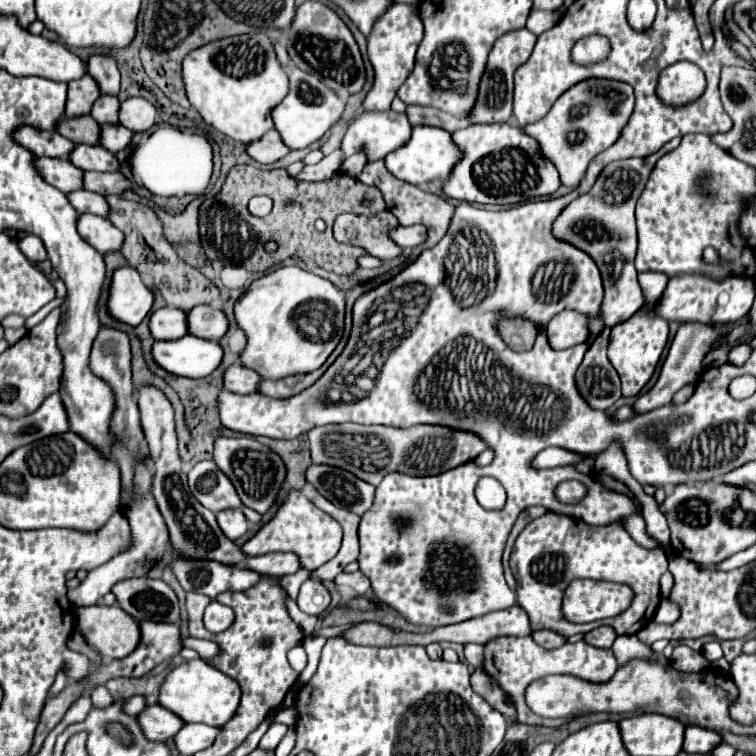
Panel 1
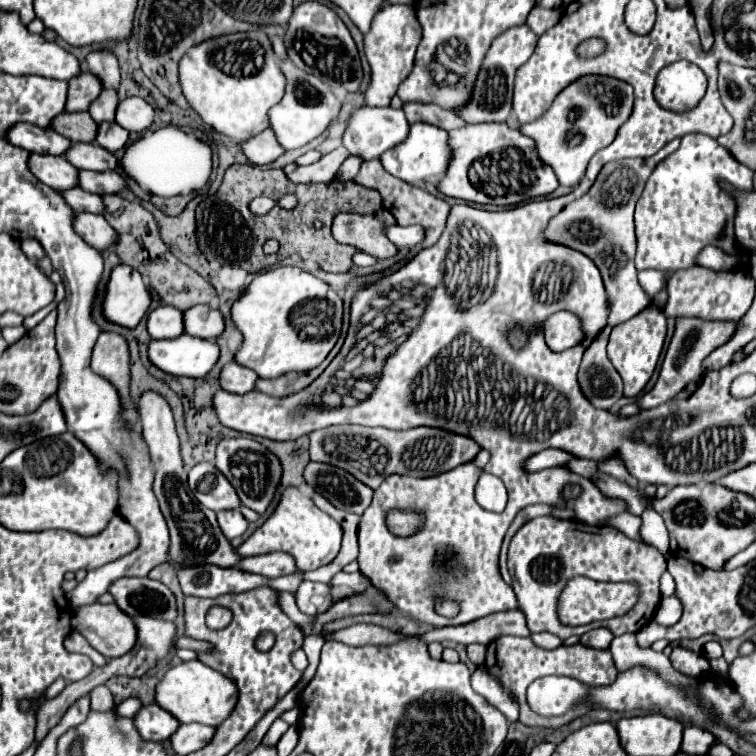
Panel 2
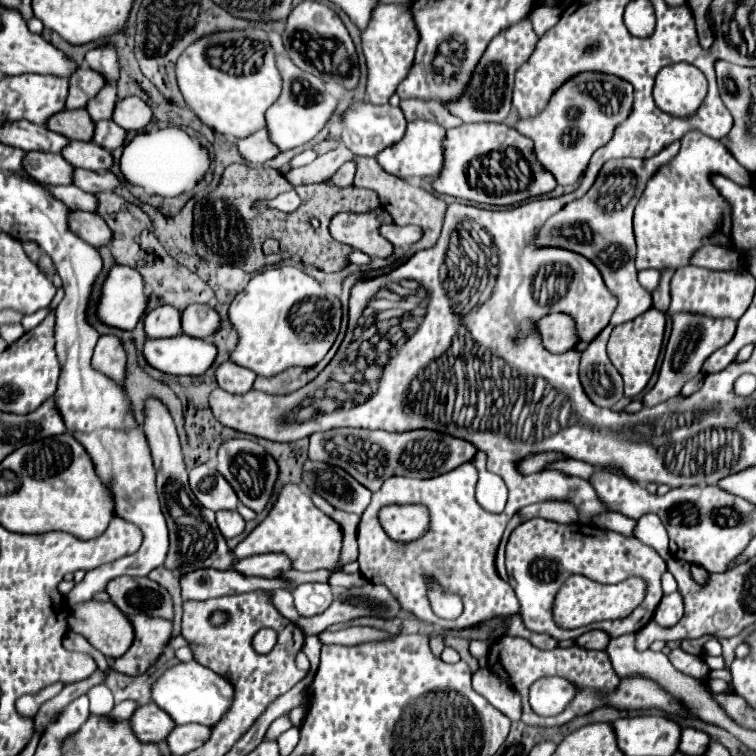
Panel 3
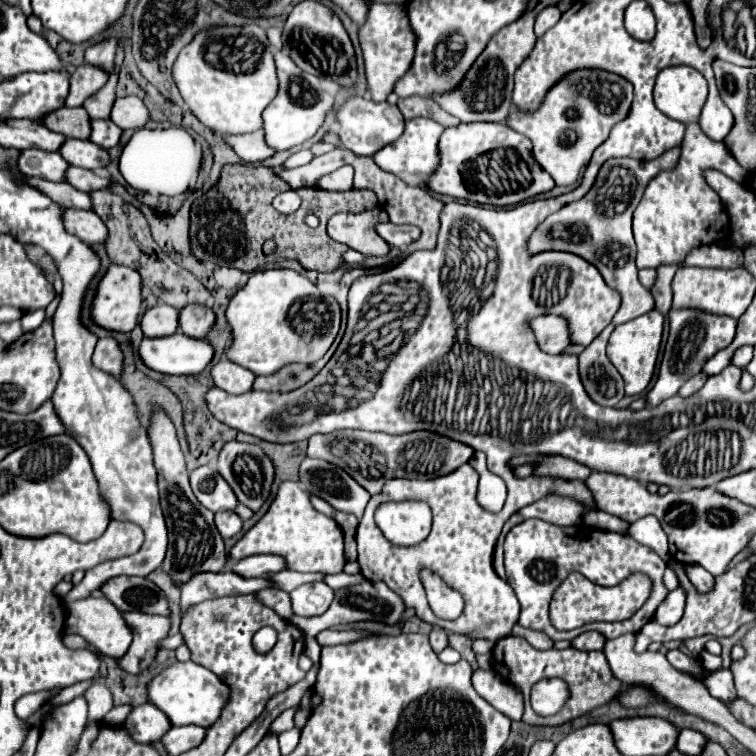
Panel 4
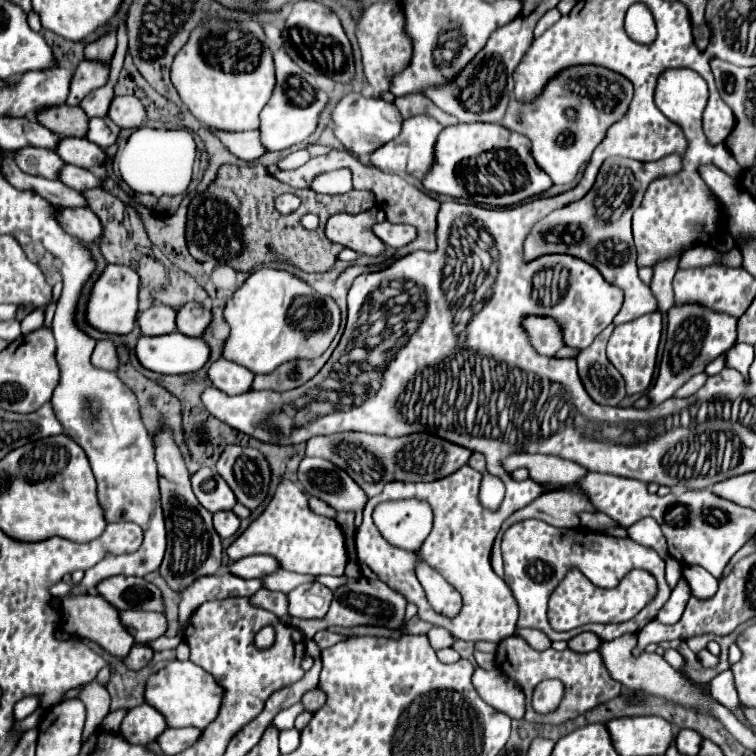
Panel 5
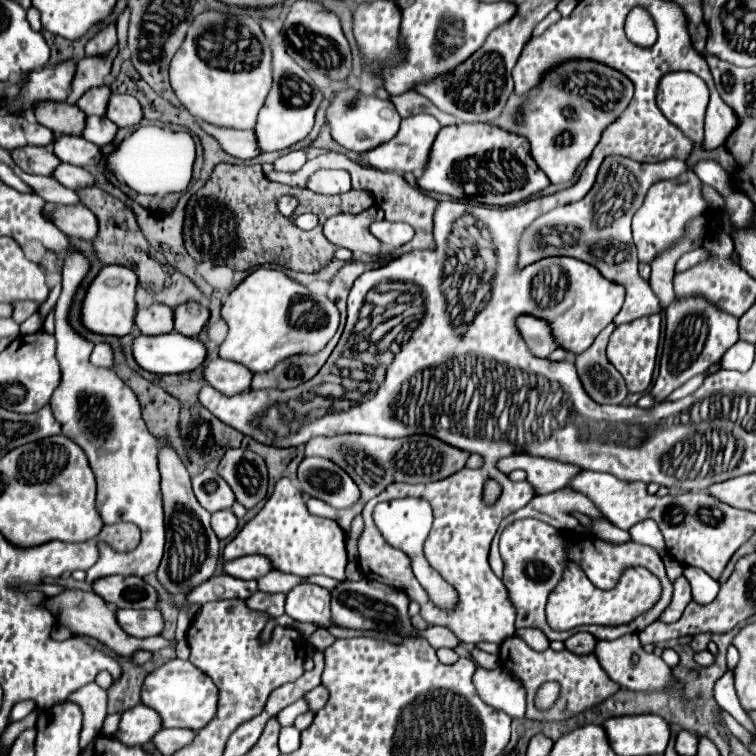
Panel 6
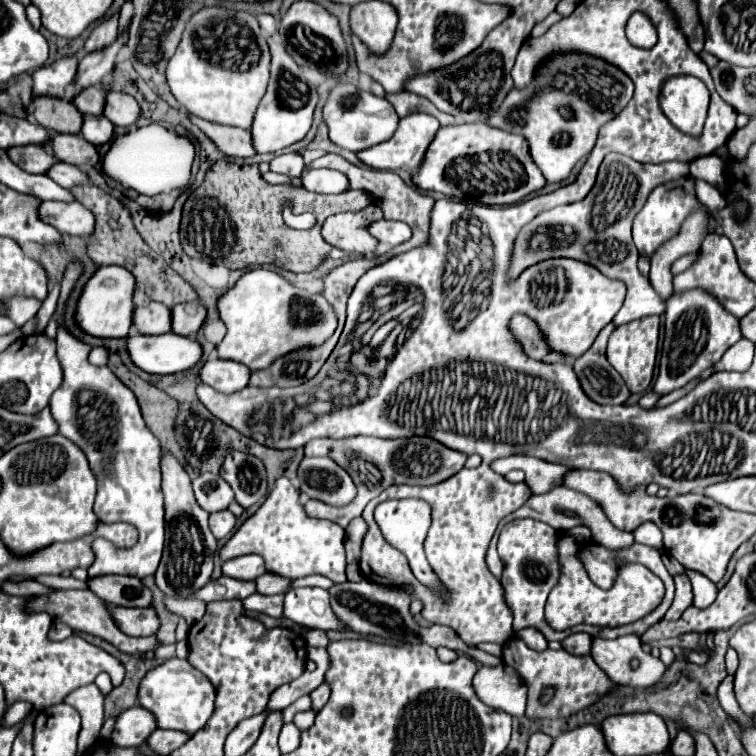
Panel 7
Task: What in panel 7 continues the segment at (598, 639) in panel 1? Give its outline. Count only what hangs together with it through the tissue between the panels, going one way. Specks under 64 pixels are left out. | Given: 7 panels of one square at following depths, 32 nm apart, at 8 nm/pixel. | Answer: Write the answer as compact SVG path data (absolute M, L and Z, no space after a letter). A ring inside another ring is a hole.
M572 634L568 636L568 640L562 640L562 646L566 652L576 654L576 656L584 656L590 654L590 646L592 646L592 638L588 634Z

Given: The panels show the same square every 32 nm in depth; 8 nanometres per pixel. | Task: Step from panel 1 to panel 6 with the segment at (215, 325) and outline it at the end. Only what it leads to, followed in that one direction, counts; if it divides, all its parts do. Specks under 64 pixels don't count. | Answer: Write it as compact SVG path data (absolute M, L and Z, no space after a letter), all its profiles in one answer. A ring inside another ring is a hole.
M198 302L180 304L174 310L174 330L184 336L198 336L208 324L208 320L210 320L208 308L200 306Z

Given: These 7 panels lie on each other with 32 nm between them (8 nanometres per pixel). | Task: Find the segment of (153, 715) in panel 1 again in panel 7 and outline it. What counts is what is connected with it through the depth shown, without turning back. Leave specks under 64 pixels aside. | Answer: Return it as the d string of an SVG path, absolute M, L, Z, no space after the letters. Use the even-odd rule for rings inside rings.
M140 706L124 710L118 720L110 740L118 746L142 746L146 738L156 730L156 718Z

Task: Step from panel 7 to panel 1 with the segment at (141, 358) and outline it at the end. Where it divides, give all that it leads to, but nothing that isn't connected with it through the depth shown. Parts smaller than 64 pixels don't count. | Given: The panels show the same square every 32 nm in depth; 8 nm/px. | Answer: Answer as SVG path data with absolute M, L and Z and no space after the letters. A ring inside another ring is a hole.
M188 334L180 340L154 342L152 356L164 370L176 376L204 378L220 366L224 352L218 342Z

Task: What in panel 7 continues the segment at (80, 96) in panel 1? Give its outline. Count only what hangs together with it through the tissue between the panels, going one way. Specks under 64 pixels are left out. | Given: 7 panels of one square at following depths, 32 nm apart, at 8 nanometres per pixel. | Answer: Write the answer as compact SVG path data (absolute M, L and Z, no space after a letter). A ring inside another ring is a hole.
M118 36L118 40L104 48L102 52L92 52L92 54L86 54L82 58L82 64L78 64L78 74L76 74L76 80L74 80L74 88L76 92L84 90L84 88L90 88L90 86L98 86L104 82L104 78L108 74L112 74L112 68L114 68L114 62L116 62L116 54L118 50L126 44L126 36Z

